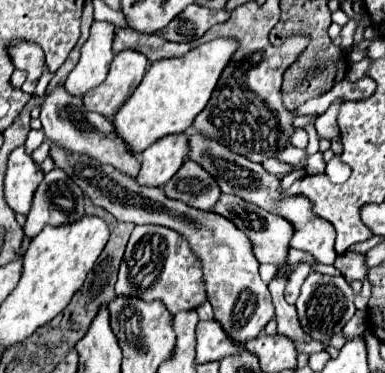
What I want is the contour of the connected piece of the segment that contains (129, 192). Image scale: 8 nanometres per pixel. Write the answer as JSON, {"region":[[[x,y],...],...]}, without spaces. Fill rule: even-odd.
{"region":[[[51,146],[51,158],[55,160],[55,166],[65,170],[97,206],[111,212],[117,220],[133,224],[161,224],[187,238],[191,250],[199,256],[207,282],[207,296],[215,310],[215,320],[221,322],[225,332],[235,342],[243,344],[257,338],[265,324],[275,316],[269,288],[259,276],[259,262],[255,260],[251,240],[247,240],[247,234],[235,228],[231,220],[215,212],[203,212],[179,200],[171,200],[163,188],[143,188],[131,176],[85,154],[69,154],[59,146]]]}

